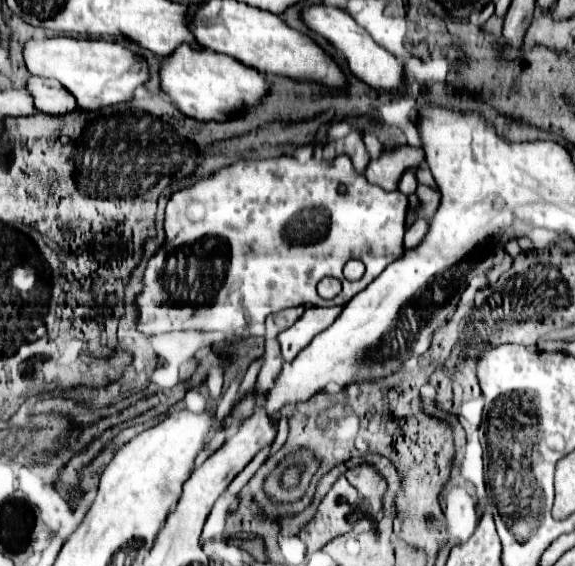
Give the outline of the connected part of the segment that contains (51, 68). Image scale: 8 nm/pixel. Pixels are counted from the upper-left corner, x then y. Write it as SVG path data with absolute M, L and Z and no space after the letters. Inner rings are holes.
M53 37L43 41L29 41L23 49L23 57L31 75L57 79L79 103L81 109L97 111L101 107L111 107L117 103L127 103L133 99L137 87L149 81L149 65L145 57L135 51L103 39L73 39L73 37Z

